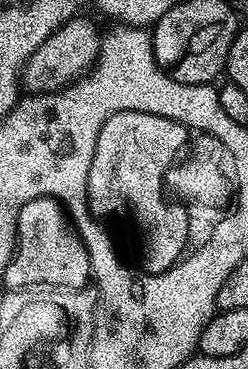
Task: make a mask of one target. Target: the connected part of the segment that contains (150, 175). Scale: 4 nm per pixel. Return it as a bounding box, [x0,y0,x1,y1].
[86,111,189,275]

